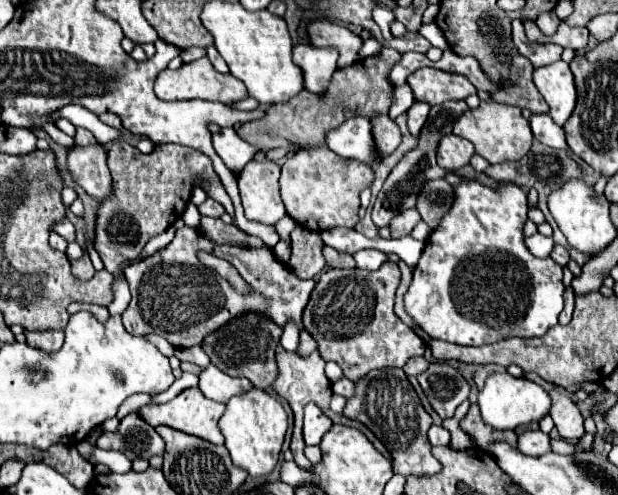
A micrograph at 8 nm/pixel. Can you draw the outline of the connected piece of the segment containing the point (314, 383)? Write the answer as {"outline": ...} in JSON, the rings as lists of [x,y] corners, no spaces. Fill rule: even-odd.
{"outline":[[[281,351],[277,353],[277,367],[279,367],[279,373],[277,373],[277,379],[273,381],[273,389],[289,401],[291,409],[294,414],[294,427],[291,438],[291,453],[295,457],[295,463],[301,467],[301,469],[309,469],[311,471],[311,463],[309,459],[304,455],[305,442],[303,439],[303,412],[307,403],[315,403],[319,405],[323,411],[329,409],[329,403],[331,403],[331,383],[329,379],[325,377],[325,361],[321,359],[321,355],[317,351],[313,351],[307,359],[299,357],[297,353],[287,353],[287,351]]]}

